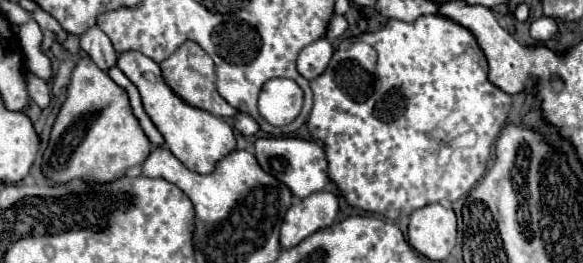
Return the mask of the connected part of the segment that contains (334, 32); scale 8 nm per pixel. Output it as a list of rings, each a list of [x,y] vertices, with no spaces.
[[[334,16],[334,18],[330,20],[330,24],[328,24],[326,38],[328,38],[328,40],[336,40],[338,36],[342,36],[342,32],[346,30],[346,26],[348,26],[348,22],[346,22],[344,16]]]

